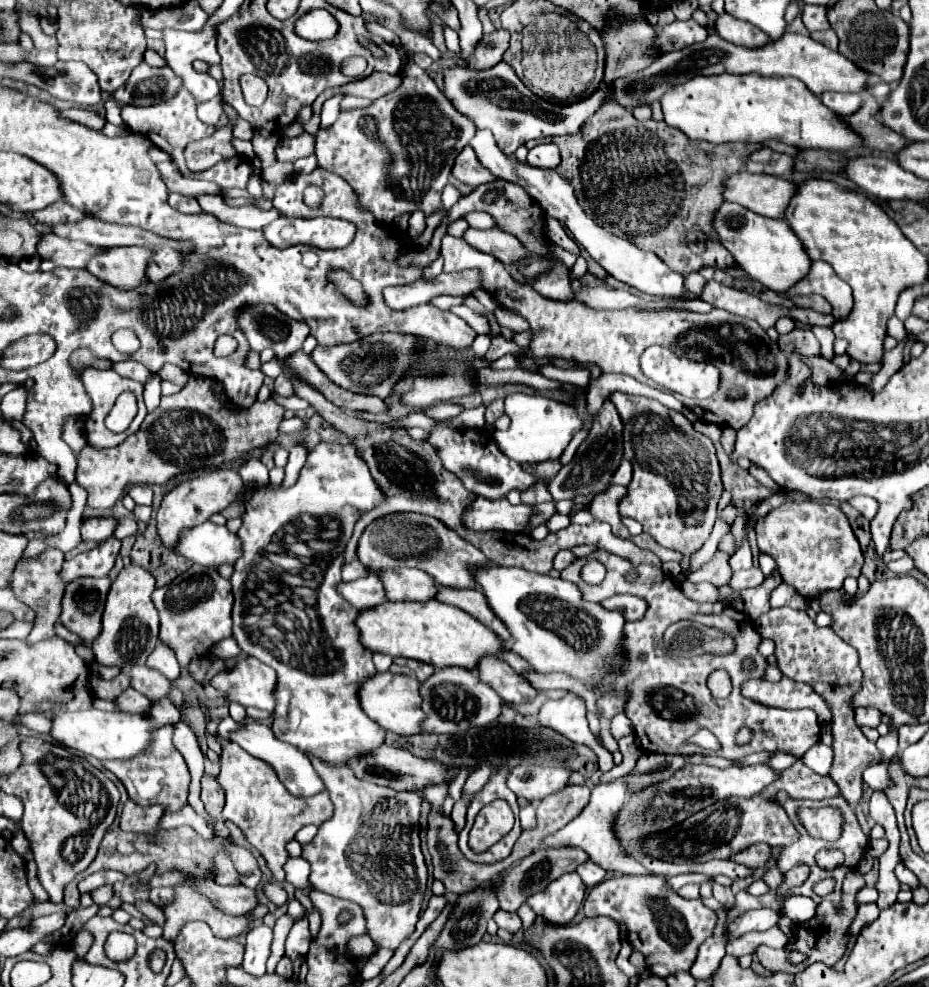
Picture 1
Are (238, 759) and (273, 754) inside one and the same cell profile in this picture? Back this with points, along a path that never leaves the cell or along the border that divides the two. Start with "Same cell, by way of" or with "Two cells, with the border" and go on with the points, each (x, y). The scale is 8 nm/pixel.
Two cells, with the border (227, 741), (239, 744), (246, 752), (269, 764), (278, 775), (280, 782), (294, 796), (311, 798), (325, 790)

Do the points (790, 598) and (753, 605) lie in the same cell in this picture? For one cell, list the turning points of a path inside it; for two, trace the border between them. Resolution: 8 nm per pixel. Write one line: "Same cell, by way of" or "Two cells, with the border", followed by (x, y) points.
Two cells, with the border (771, 609), (769, 603), (770, 594), (772, 593), (772, 590), (774, 590), (774, 588), (777, 588), (781, 584), (781, 581)

